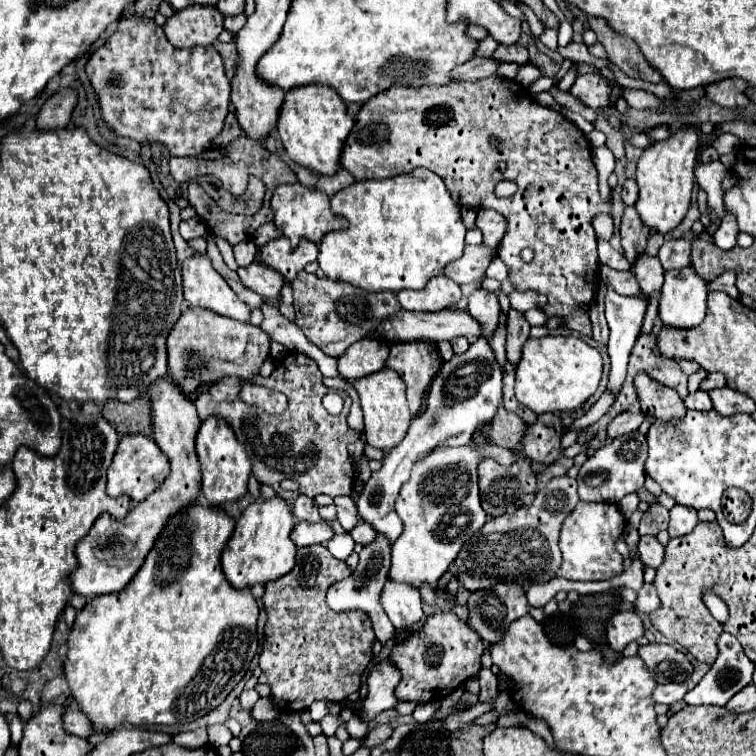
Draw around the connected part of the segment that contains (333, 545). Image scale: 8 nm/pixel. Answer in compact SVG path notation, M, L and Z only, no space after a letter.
M342 533L342 535L334 535L328 543L326 543L328 551L334 555L334 557L340 557L342 561L354 551L354 541L348 533Z

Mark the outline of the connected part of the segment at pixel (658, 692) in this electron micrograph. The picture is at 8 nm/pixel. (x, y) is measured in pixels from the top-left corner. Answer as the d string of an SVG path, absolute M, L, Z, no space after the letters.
M664 683L654 689L654 701L672 705L672 703L680 701L686 695L686 691L688 691L688 687L682 683Z

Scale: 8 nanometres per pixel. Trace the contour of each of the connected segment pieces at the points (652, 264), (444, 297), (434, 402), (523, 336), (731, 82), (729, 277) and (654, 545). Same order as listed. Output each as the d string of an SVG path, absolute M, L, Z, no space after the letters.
M640 255L634 263L634 275L640 283L640 289L646 295L652 295L656 291L662 289L664 283L664 269L658 261L658 257L648 257L648 255Z
M438 275L432 277L424 289L404 289L396 293L396 297L406 311L442 311L456 305L462 299L462 291L460 285L456 285L452 279Z
M478 339L462 355L454 355L450 361L442 363L440 371L430 383L426 409L418 413L400 445L392 447L378 471L372 471L370 479L364 483L364 489L358 495L358 513L366 519L376 531L384 533L392 543L402 533L402 521L394 513L394 501L400 493L400 487L410 477L414 461L424 459L436 447L460 447L468 445L472 433L478 425L494 419L496 407L502 403L502 371L494 359L494 353L486 339Z
M516 309L508 311L508 329L506 329L506 357L516 367L522 355L522 345L530 337L530 325L524 315Z
M724 79L706 87L706 97L728 109L744 109L750 99L746 97L748 83L744 79Z
M726 271L724 275L716 277L714 281L708 283L708 291L724 291L726 295L730 295L732 299L740 297L740 291L736 289L736 273Z
M640 537L638 557L646 567L658 569L664 561L664 545L660 545L656 537Z

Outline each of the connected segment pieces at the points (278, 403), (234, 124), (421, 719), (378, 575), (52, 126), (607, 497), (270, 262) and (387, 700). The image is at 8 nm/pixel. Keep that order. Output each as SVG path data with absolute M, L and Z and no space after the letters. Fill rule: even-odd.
M184 305L182 315L174 329L168 335L168 371L172 381L182 381L186 377L194 377L200 383L216 383L224 377L238 377L240 379L240 399L248 405L260 407L266 413L282 413L288 405L284 393L272 391L268 387L260 387L252 383L258 375L262 363L270 355L270 335L262 331L258 325L232 321L228 317L220 317L206 309L188 309ZM202 361L206 367L188 367L188 363Z
M228 113L228 117L226 117L226 121L224 121L224 129L222 129L222 133L214 139L214 145L216 147L224 147L224 145L228 145L230 141L234 141L236 137L240 137L242 135L242 129L240 129L240 125L238 125L238 121L236 121L236 115L234 113Z
M434 701L434 703L424 703L422 705L418 705L414 712L412 713L413 718L417 723L425 723L432 717L438 708L438 702Z
M372 541L372 545L364 545L364 549L360 551L360 563L358 567L342 581L336 581L328 593L326 593L326 603L332 611L348 611L348 609L360 609L364 613L370 615L372 623L374 623L374 633L380 639L380 643L384 643L396 633L394 625L390 623L388 615L384 613L382 605L380 605L380 593L382 587L386 583L388 577L388 569L390 569L390 541Z
M64 89L56 95L52 95L44 107L38 113L36 119L36 127L40 131L56 131L56 129L64 129L70 123L70 113L76 105L76 91L74 89Z
M628 433L624 437L616 437L610 441L608 447L600 447L592 457L586 459L586 463L580 467L580 473L576 477L578 481L578 495L584 501L596 501L596 503L618 503L624 495L638 491L644 487L644 461L646 461L646 435L642 433Z
M286 237L274 239L260 247L260 261L284 275L286 281L294 281L298 271L304 269L306 263L316 261L318 245L302 239L296 249L292 249Z
M386 659L382 663L378 663L370 675L368 675L368 695L366 699L360 703L358 709L358 717L364 723L370 723L378 713L392 709L398 699L394 695L394 687L400 681L400 673L398 669L394 669L394 665Z

